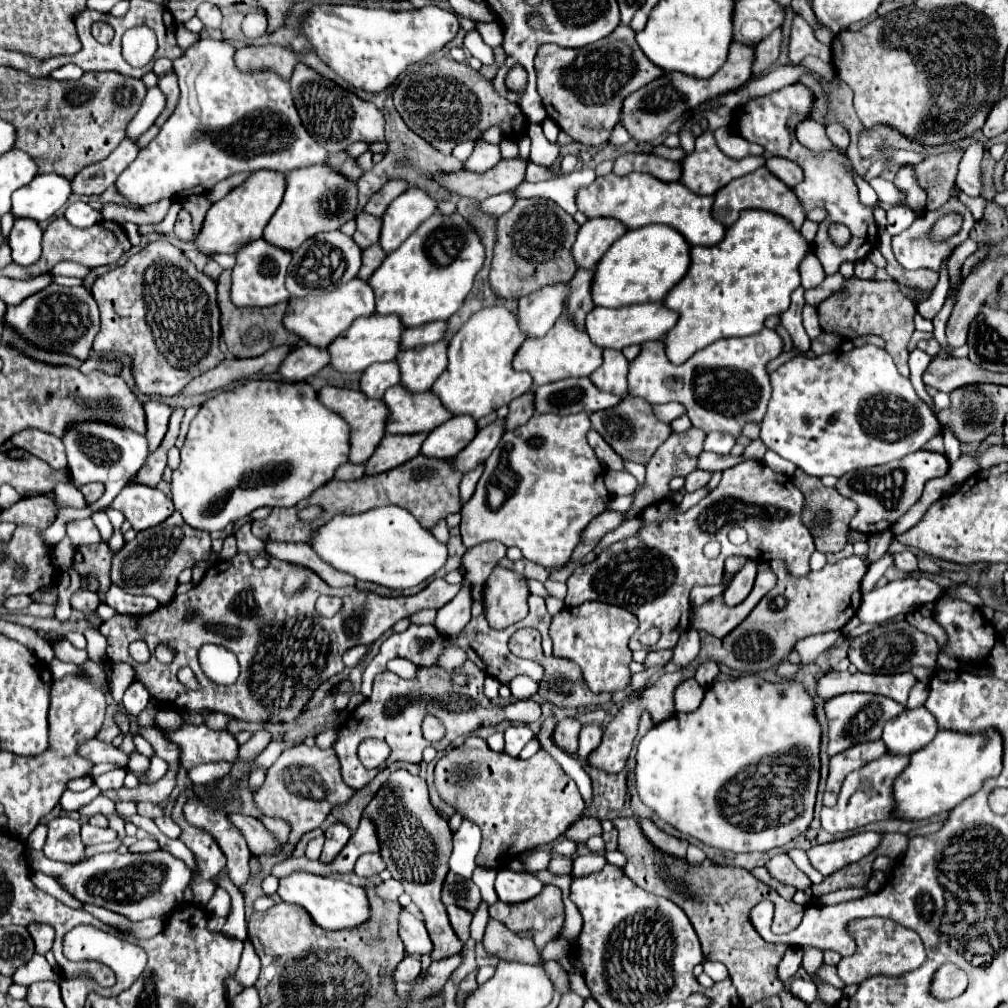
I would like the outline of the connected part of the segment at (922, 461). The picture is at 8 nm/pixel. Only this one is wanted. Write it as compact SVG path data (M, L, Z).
M921 449L911 455L905 455L899 461L891 461L891 463L885 463L879 467L847 473L847 475L839 477L837 491L843 497L849 497L859 505L859 511L851 519L851 527L871 535L871 533L879 533L879 531L891 527L913 503L919 501L925 483L929 479L943 477L947 471L949 471L949 461L943 453Z

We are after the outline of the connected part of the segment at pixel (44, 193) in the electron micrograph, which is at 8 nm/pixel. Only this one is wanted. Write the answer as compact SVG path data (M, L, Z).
M37 175L31 183L19 187L11 201L11 213L15 219L47 221L69 199L71 185L59 175Z

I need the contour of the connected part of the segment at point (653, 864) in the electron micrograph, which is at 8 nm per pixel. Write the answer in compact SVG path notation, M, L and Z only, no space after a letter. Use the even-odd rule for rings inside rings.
M619 819L617 829L619 851L627 855L627 877L645 891L675 901L687 913L703 945L705 959L721 961L729 969L729 977L737 987L741 1001L747 1007L751 1007L753 1003L763 1001L765 997L779 995L783 991L783 985L777 979L777 965L783 959L787 947L759 939L759 935L755 935L755 929L751 929L751 923L747 923L747 911L759 901L771 901L775 905L775 919L801 921L805 907L781 899L781 895L775 889L757 881L747 869L715 865L709 859L705 859L697 867L689 865L687 861L663 855L661 851L655 851L651 843L643 839L641 827L635 819Z

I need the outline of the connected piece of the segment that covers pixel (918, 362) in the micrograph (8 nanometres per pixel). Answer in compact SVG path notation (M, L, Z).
M913 349L911 355L909 355L909 369L911 369L911 377L909 377L909 379L911 379L911 383L913 383L913 387L919 398L925 401L936 414L938 411L934 407L932 397L926 392L925 384L922 380L923 371L927 369L930 361L931 357L929 357L925 351Z

